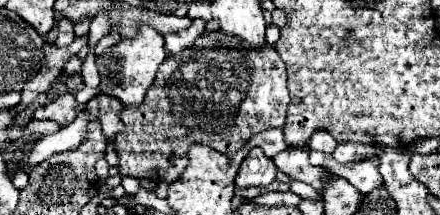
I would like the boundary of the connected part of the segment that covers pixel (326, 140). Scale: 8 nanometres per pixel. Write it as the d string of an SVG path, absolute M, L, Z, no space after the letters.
M316 131L316 133L310 137L308 149L312 149L312 151L324 151L324 153L332 153L336 145L338 145L338 143L334 141L334 137L332 137L328 131Z

